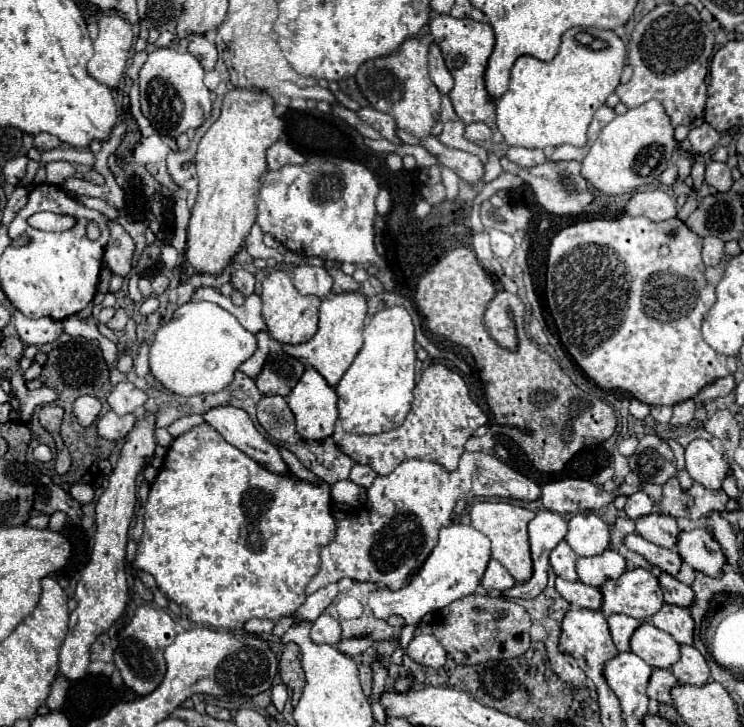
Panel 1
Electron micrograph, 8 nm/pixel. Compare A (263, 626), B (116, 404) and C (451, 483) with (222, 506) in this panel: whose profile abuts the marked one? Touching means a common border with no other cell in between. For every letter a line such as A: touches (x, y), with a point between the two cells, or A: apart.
A: touches (258, 617)
B: apart
C: touches (320, 557)

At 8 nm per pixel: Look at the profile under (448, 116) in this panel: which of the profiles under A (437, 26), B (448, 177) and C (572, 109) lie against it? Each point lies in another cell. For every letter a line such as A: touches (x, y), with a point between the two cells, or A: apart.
A: touches (456, 113)
B: apart
C: apart

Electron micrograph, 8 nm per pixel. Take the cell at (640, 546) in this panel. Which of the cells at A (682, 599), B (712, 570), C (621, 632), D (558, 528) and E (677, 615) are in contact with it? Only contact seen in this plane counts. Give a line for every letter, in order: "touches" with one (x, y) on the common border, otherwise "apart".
A: touches (670, 573)
B: touches (679, 555)
C: apart
D: apart
E: apart

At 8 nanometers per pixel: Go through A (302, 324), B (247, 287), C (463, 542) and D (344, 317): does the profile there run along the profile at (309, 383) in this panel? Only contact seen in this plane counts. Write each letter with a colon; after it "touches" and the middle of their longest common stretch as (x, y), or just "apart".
A: apart
B: apart
C: apart
D: touches (321, 376)

